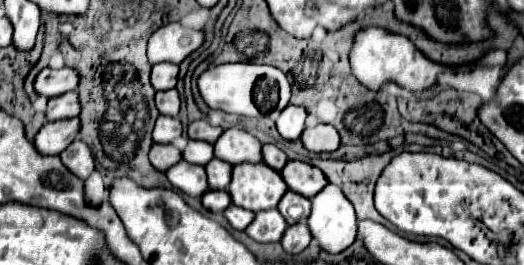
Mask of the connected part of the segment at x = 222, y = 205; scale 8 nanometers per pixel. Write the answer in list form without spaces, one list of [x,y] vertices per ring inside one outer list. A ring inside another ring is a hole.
[[[219,189],[219,191],[207,191],[203,197],[201,197],[203,205],[213,211],[213,213],[219,213],[219,211],[225,211],[229,205],[231,205],[231,199],[229,199],[229,193]]]

